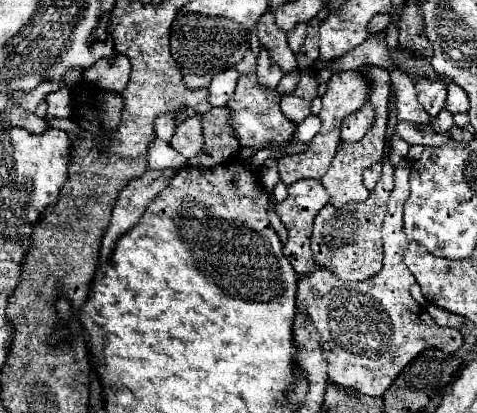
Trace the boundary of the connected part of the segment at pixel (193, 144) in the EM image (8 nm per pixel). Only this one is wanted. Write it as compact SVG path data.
M201 115L187 117L177 129L171 139L171 147L177 149L183 157L191 159L199 155L205 147L205 137L203 137L203 127L201 127Z

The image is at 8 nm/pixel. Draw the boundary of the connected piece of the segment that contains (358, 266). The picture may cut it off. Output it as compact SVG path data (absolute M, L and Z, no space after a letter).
M383 161L383 175L369 197L357 205L349 203L343 207L323 207L317 213L311 235L313 257L321 267L329 267L335 271L339 279L345 281L365 281L381 269L383 259L383 243L381 243L381 223L385 219L385 207L389 193L393 189L393 165Z

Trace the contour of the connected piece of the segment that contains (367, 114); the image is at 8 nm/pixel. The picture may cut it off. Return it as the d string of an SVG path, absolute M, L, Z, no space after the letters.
M365 103L359 111L347 115L341 123L341 141L343 143L355 143L355 141L361 141L363 135L367 133L367 129L371 127L371 121L373 121L373 107L369 103Z

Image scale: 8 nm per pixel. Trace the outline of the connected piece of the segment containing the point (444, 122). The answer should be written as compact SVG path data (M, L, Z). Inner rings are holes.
M441 111L435 119L433 119L433 129L435 131L439 131L439 133L449 133L451 131L451 127L455 127L455 123L453 123L453 115L449 113L449 111Z

